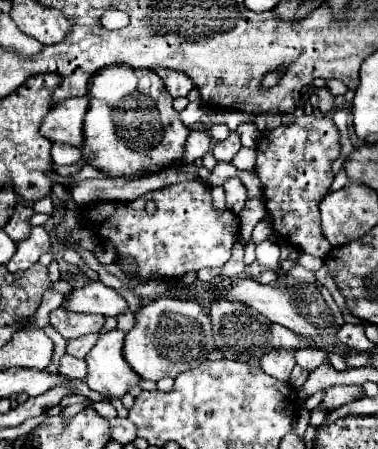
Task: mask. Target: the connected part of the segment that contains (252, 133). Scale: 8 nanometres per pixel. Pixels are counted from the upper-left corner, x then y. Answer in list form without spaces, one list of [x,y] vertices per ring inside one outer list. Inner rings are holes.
[[[241,124],[236,129],[236,133],[239,134],[243,146],[247,146],[248,148],[255,148],[257,146],[258,129],[255,124]]]

